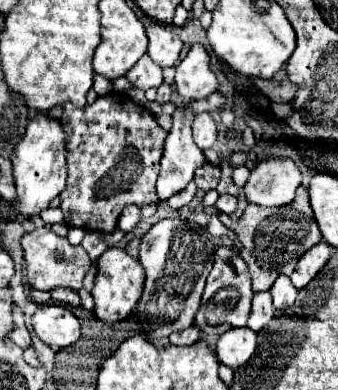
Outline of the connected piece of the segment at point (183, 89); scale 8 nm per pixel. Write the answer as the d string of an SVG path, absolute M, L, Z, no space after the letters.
M193 44L189 54L177 64L175 88L187 100L209 98L219 88L219 80L211 70L211 58L203 44Z

